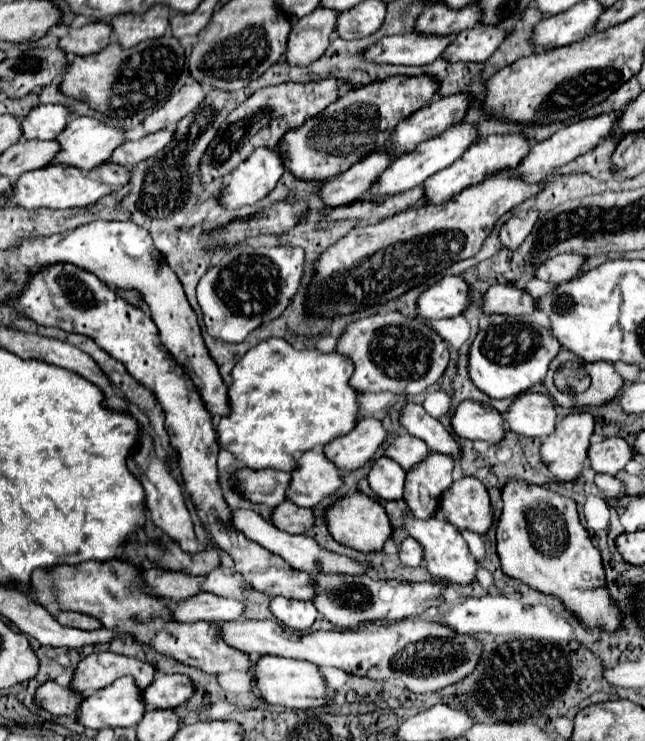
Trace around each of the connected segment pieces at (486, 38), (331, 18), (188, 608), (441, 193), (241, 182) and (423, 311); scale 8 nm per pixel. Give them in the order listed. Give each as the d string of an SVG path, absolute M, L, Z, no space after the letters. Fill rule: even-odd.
M477 24L467 32L459 32L449 48L441 54L449 62L485 62L507 38L507 28L493 24Z
M319 6L315 12L311 12L311 16L303 16L299 20L295 20L293 28L291 28L291 34L289 34L289 44L287 44L285 60L289 64L293 64L293 66L309 66L319 56L323 56L323 52L331 44L331 36L335 34L335 20L337 20L337 16L339 16L339 12L335 12L331 8Z
M195 594L175 604L175 620L183 620L183 624L191 624L195 620L231 622L239 620L241 614L243 614L241 602L219 598L213 594Z
M493 134L493 136L487 136L487 138L479 138L477 142L471 144L471 148L455 164L443 168L441 172L437 172L435 176L425 180L427 202L441 204L441 202L449 200L451 196L455 196L457 192L461 192L463 188L467 188L471 184L479 184L487 176L499 174L503 170L509 172L509 170L519 168L523 156L527 156L529 150L531 150L531 140L523 134Z
M257 148L253 156L239 164L221 192L227 208L239 208L265 198L277 184L285 166L277 148Z
M445 276L437 284L429 286L417 300L417 316L425 320L453 318L459 316L469 300L467 300L467 284L461 276Z

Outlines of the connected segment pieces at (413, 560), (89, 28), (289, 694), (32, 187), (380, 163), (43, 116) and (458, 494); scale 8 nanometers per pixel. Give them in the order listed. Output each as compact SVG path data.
M405 538L399 548L399 560L405 566L421 566L423 564L423 550L413 538Z
M89 22L81 28L69 28L67 36L59 40L63 52L73 52L77 56L89 56L101 52L111 40L111 26L107 22Z
M261 656L255 666L257 672L257 688L265 702L279 704L285 708L317 708L327 706L331 702L329 686L319 672L319 666L303 660L291 660L291 658L279 658L279 656Z
M51 164L33 172L25 172L15 184L13 184L13 196L11 204L21 208L81 208L89 206L95 200L117 192L123 184L131 180L131 170L127 166L119 164L101 164L93 170L81 170L75 166L63 166L63 164Z
M383 150L373 152L371 156L365 156L363 160L359 160L359 164L353 164L339 178L335 176L331 180L325 180L321 188L321 198L325 206L341 206L357 198L365 198L367 188L375 184L375 180L379 178L379 172L383 172L383 168L387 168L389 162L391 160L383 156Z
M41 104L23 118L23 136L27 140L55 140L67 126L71 110L55 104Z
M475 476L455 480L439 498L439 510L455 528L469 528L485 534L493 522L489 494Z

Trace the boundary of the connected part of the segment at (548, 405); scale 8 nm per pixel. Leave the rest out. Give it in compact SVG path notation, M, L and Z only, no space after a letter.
M519 394L505 412L505 424L511 432L533 438L547 438L555 430L555 408L547 394Z

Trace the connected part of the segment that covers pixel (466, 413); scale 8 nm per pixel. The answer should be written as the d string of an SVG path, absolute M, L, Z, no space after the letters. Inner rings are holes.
M463 400L457 406L451 426L461 438L487 440L489 444L497 444L505 434L503 416L495 408L475 400Z

